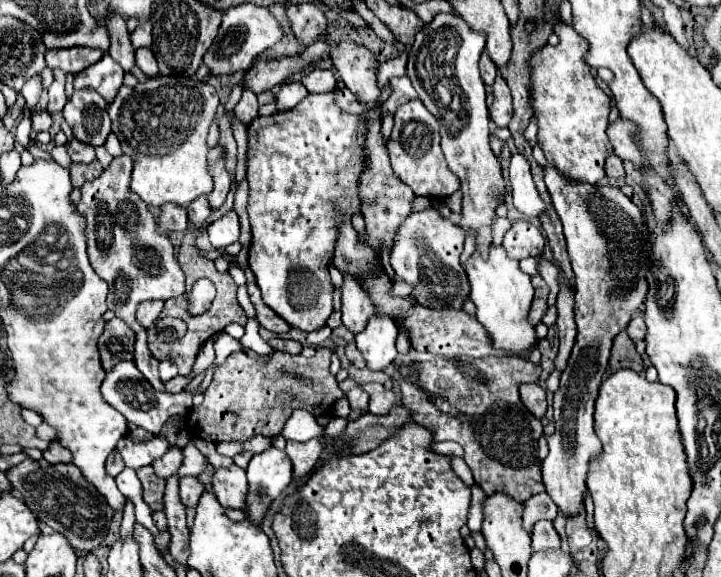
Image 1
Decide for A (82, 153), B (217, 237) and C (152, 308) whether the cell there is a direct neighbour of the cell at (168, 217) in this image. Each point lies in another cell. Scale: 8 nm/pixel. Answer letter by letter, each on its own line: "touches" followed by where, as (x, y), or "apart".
A: apart
B: apart
C: apart

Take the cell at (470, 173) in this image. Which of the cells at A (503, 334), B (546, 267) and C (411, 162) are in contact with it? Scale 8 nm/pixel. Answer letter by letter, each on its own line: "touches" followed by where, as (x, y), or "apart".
A: touches (487, 250)
B: apart
C: touches (439, 141)

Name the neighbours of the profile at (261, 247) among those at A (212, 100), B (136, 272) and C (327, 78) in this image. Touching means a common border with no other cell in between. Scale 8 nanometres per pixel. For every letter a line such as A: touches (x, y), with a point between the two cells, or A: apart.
A: apart
B: apart
C: touches (321, 93)

